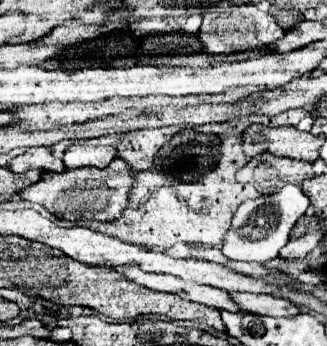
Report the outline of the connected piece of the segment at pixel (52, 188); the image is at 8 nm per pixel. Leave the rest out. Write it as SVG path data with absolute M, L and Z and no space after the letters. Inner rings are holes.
M114 158L106 168L74 168L64 172L44 172L40 182L34 186L28 186L20 192L24 200L42 204L46 210L50 210L60 220L100 220L110 222L120 218L122 210L126 208L132 188L134 188L136 172L122 160Z

